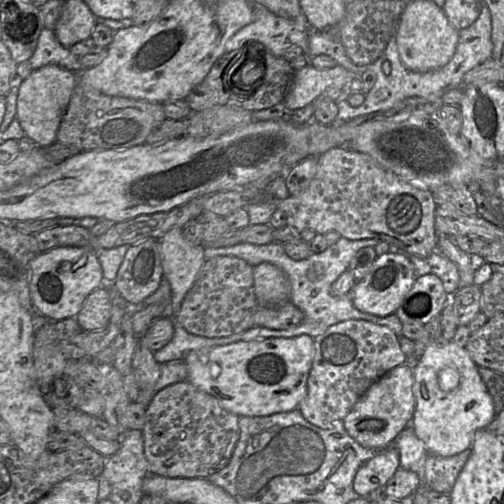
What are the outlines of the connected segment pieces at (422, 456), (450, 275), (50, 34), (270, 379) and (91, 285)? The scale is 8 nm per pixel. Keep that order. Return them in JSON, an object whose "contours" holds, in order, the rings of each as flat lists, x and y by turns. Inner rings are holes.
{"contours":[[[408,425,393,442,399,453,400,468,415,472,421,484,424,481,425,462,429,451,420,440,411,425]],[[392,248,405,255,413,264,415,277,434,274,442,281,447,294,453,295,460,288,460,276,454,262,444,256,438,249,428,257,419,257,400,248]],[[43,28,35,52,29,62,33,70,52,64,75,73,81,73,86,69,83,69,80,58,73,55,69,48,59,42,53,30]],[[303,334,294,338,273,337,189,351,183,358,188,375,185,381,214,396,228,412,238,416,269,416,298,408,307,391,314,357,314,338]],[[91,245,82,247,56,247,37,255,30,263,30,295,34,310,49,320,75,318,85,299,95,289,104,286,102,266]]]}

